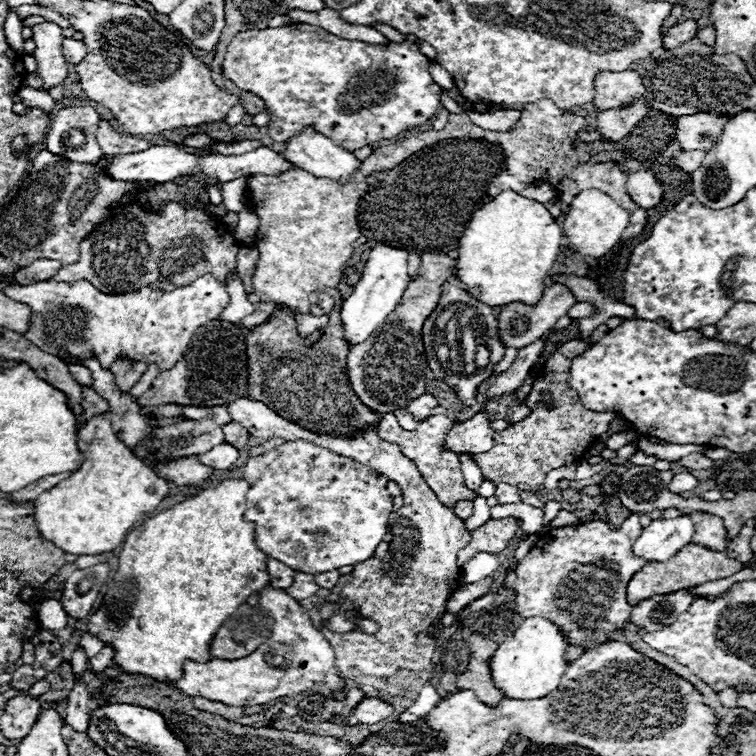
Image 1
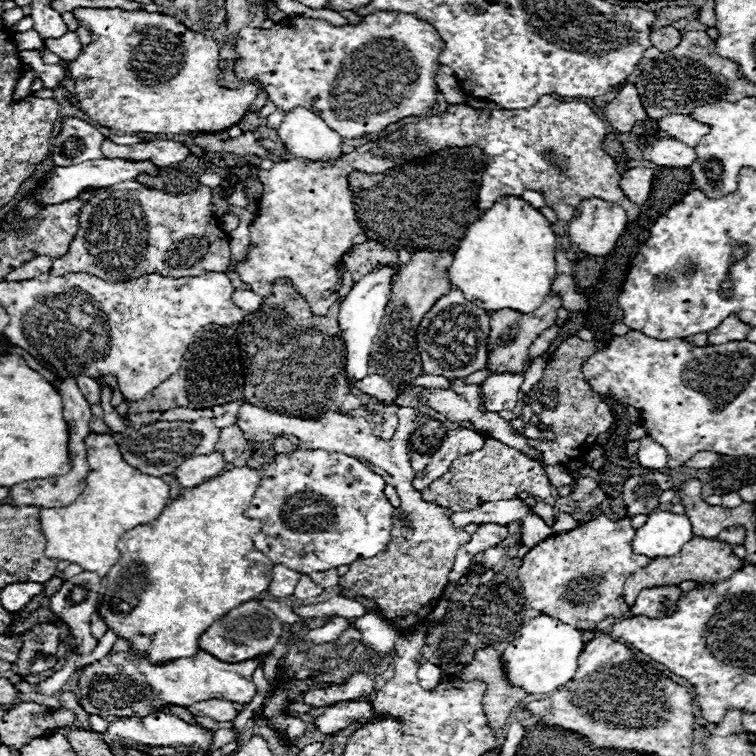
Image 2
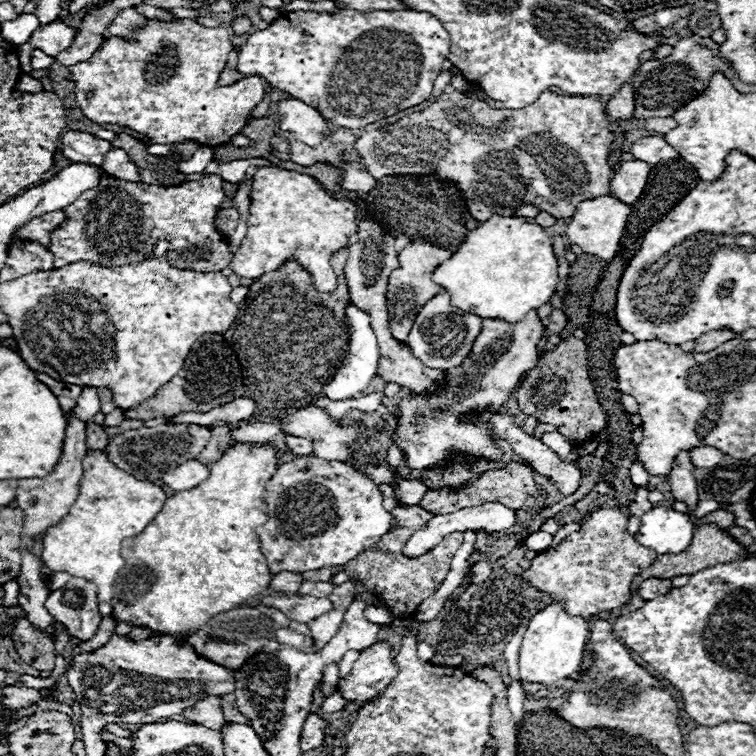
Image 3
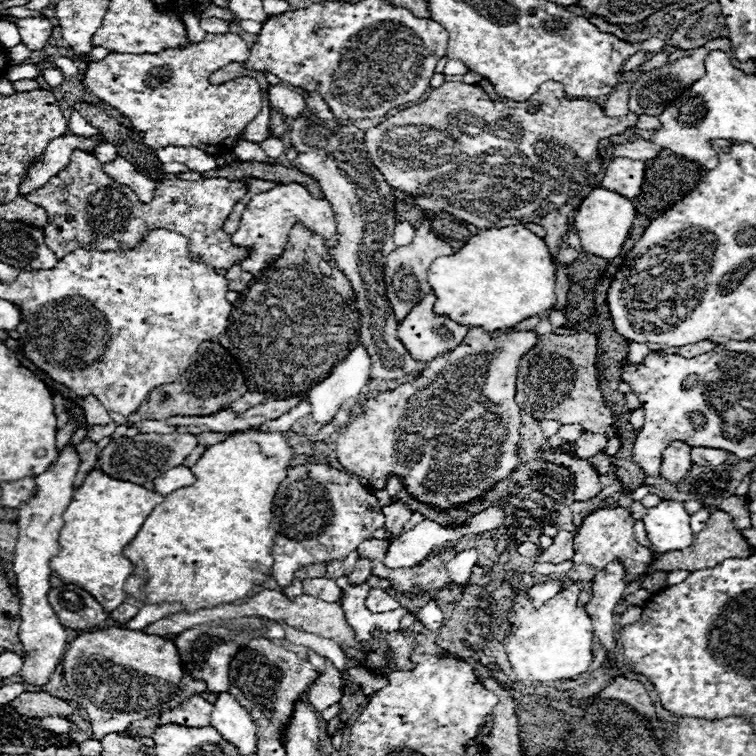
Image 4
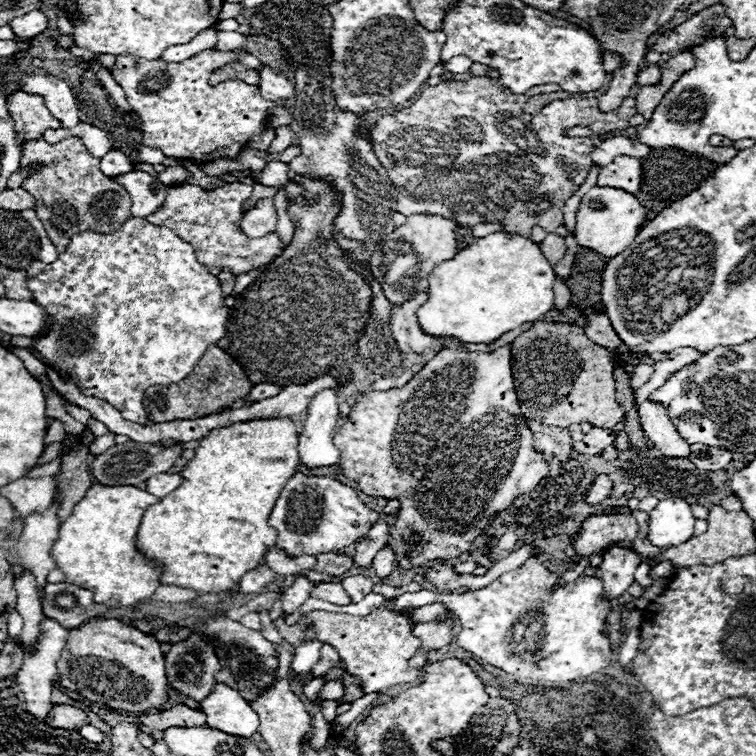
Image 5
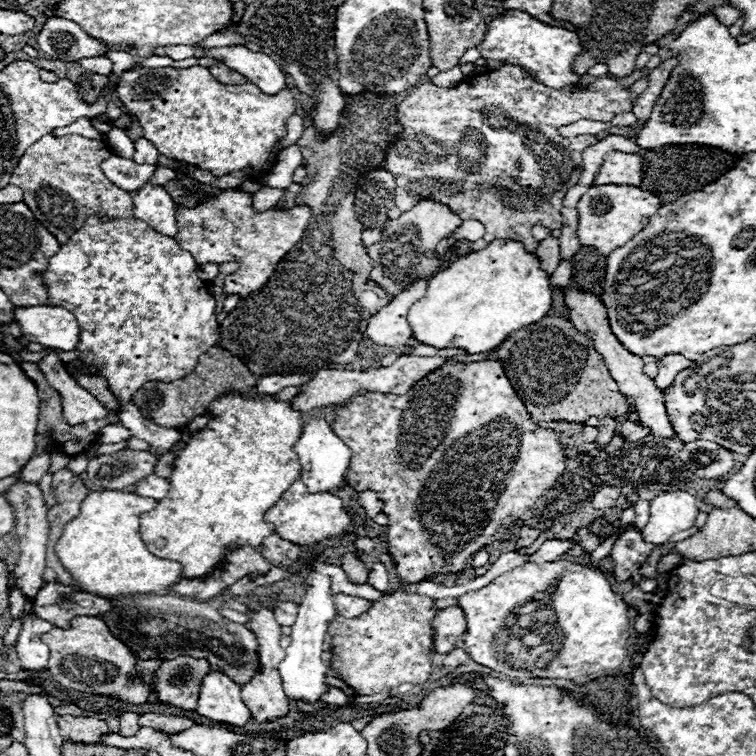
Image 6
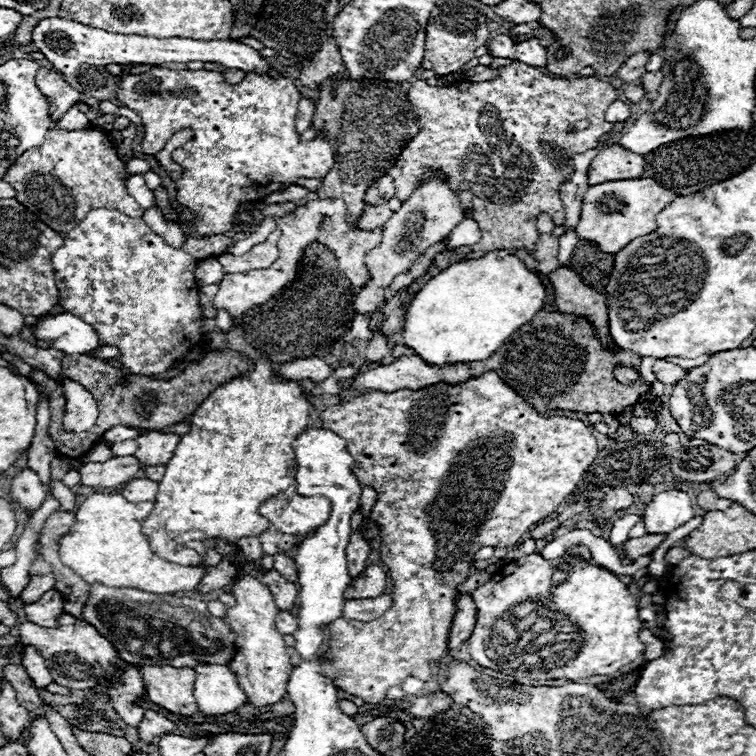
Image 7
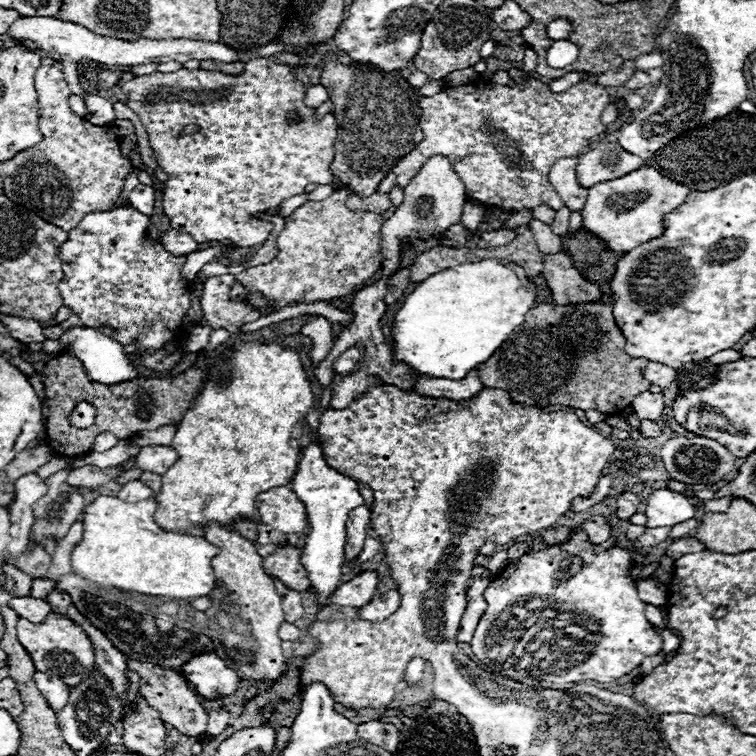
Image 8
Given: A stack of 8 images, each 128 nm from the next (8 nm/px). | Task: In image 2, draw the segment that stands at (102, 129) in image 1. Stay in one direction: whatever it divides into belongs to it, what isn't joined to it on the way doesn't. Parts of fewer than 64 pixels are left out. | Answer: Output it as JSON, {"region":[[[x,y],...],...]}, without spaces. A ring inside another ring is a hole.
{"region":[[[110,138],[102,142],[102,154],[108,158],[124,158],[124,160],[154,160],[160,166],[170,166],[172,162],[184,160],[190,150],[182,142],[172,140],[152,140],[138,144],[114,144]]]}

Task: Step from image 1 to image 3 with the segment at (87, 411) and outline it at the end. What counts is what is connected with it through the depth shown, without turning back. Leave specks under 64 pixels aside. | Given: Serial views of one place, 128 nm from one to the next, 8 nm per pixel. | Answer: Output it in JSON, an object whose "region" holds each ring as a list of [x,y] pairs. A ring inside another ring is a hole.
{"region":[[[88,424],[86,428],[86,446],[90,450],[102,450],[108,446],[108,434],[100,424]]]}

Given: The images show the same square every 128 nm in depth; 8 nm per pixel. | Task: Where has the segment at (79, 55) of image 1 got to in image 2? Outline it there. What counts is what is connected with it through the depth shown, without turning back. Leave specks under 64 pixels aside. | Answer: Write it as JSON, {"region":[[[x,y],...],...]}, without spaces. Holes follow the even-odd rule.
{"region":[[[66,32],[66,36],[62,36],[62,38],[48,40],[48,50],[54,52],[56,56],[60,56],[60,60],[64,60],[64,62],[72,62],[82,52],[82,44],[80,44],[76,32]]]}

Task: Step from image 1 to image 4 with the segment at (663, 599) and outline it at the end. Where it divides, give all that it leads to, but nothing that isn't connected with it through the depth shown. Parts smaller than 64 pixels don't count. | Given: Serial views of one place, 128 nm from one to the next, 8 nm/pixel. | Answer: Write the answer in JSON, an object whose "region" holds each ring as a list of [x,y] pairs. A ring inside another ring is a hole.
{"region":[[[654,572],[650,576],[642,578],[642,588],[648,590],[650,594],[660,592],[662,588],[666,588],[666,572]]]}

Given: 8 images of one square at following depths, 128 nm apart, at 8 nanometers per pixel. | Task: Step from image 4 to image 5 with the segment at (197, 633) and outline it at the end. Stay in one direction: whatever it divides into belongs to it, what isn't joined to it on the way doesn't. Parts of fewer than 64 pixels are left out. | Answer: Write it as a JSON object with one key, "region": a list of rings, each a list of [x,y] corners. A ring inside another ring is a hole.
{"region":[[[190,634],[184,642],[178,642],[170,648],[166,654],[166,674],[170,684],[186,696],[192,696],[194,700],[204,700],[216,686],[216,672],[220,672],[220,662],[214,652],[214,646],[210,640],[204,640],[200,634]]]}

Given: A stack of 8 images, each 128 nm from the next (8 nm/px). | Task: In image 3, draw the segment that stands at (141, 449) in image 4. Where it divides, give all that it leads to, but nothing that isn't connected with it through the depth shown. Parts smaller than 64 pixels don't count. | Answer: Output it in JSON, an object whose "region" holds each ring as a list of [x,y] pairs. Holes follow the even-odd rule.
{"region":[[[160,424],[154,428],[138,428],[128,430],[114,436],[106,448],[108,458],[124,472],[136,476],[138,480],[160,480],[168,470],[180,466],[186,460],[196,458],[208,444],[212,432],[206,426],[198,424]]]}

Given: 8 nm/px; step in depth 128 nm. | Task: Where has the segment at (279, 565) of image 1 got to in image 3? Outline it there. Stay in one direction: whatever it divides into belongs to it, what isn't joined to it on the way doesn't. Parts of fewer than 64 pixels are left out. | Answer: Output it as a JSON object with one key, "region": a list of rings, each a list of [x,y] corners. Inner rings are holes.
{"region":[[[278,572],[274,578],[272,578],[272,582],[270,582],[270,586],[276,590],[276,592],[282,592],[282,594],[296,594],[298,592],[298,588],[300,588],[300,584],[302,584],[302,574],[296,574],[296,572]]]}

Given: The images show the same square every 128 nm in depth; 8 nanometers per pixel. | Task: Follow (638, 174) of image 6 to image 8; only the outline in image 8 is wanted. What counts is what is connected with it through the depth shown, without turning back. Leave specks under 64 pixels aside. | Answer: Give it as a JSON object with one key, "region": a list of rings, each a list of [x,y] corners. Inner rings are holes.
{"region":[[[604,142],[600,144],[600,148],[594,148],[580,156],[580,166],[576,168],[578,182],[580,186],[590,188],[598,182],[630,174],[632,170],[638,170],[642,164],[644,164],[642,158],[628,154],[616,142]]]}

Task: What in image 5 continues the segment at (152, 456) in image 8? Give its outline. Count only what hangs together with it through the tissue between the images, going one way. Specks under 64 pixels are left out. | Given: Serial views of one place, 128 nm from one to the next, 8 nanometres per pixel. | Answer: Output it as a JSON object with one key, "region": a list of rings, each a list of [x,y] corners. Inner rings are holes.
{"region":[[[130,218],[118,232],[114,234],[94,234],[94,232],[80,232],[76,236],[72,236],[70,246],[66,252],[62,252],[58,256],[56,262],[52,262],[50,266],[46,266],[38,276],[26,280],[28,288],[32,290],[32,300],[52,318],[52,326],[46,334],[42,334],[40,338],[34,338],[34,346],[32,350],[36,350],[38,356],[42,356],[40,360],[60,372],[64,372],[66,378],[70,378],[84,394],[88,396],[96,396],[104,402],[108,402],[110,406],[116,406],[116,410],[120,410],[120,414],[124,418],[128,418],[130,422],[144,422],[148,424],[146,418],[146,410],[142,406],[142,398],[148,386],[154,384],[176,384],[180,380],[184,380],[192,368],[196,366],[196,362],[200,360],[200,356],[204,354],[204,350],[212,344],[216,344],[224,334],[226,334],[226,320],[228,320],[228,308],[224,304],[222,298],[222,286],[220,280],[210,274],[210,268],[200,264],[194,256],[194,248],[184,242],[176,232],[172,232],[166,226],[154,226],[142,218]]]}

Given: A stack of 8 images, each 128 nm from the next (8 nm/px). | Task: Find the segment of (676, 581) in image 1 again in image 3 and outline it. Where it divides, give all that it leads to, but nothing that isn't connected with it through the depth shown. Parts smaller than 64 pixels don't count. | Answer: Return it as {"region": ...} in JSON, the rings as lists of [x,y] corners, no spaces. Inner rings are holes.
{"region":[[[702,526],[696,530],[688,550],[684,550],[684,554],[666,554],[666,556],[658,556],[656,562],[644,570],[640,570],[640,574],[636,574],[636,578],[632,580],[632,600],[628,604],[628,610],[638,610],[642,606],[642,598],[638,596],[638,588],[644,580],[648,578],[660,578],[660,580],[670,580],[674,576],[684,576],[684,574],[696,574],[698,570],[704,568],[712,568],[716,564],[728,564],[728,562],[738,562],[738,560],[746,560],[748,554],[744,550],[744,546],[740,546],[736,540],[728,538],[722,530],[718,530],[716,526]]]}

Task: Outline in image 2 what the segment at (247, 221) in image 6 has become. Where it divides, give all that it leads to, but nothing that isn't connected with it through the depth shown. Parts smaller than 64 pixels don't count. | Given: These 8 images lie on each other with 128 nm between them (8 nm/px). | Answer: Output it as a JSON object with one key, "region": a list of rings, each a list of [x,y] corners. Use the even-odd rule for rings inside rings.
{"region":[[[136,180],[118,182],[100,190],[82,210],[82,236],[74,236],[70,252],[54,258],[50,274],[86,272],[118,282],[156,272],[168,278],[200,276],[204,272],[224,272],[230,264],[230,236],[222,232],[210,212],[212,190],[200,186],[192,194],[172,196],[150,190]]]}

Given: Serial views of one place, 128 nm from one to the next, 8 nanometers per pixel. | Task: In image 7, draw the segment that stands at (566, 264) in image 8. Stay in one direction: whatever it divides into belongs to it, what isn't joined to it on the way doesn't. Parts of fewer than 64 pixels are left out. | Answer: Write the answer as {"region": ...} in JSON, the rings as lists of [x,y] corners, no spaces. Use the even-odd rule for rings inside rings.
{"region":[[[558,268],[548,274],[548,280],[556,292],[556,306],[564,314],[584,316],[594,326],[596,336],[604,348],[610,346],[610,330],[608,330],[608,306],[606,296],[590,286],[586,286],[578,274],[570,268]]]}

